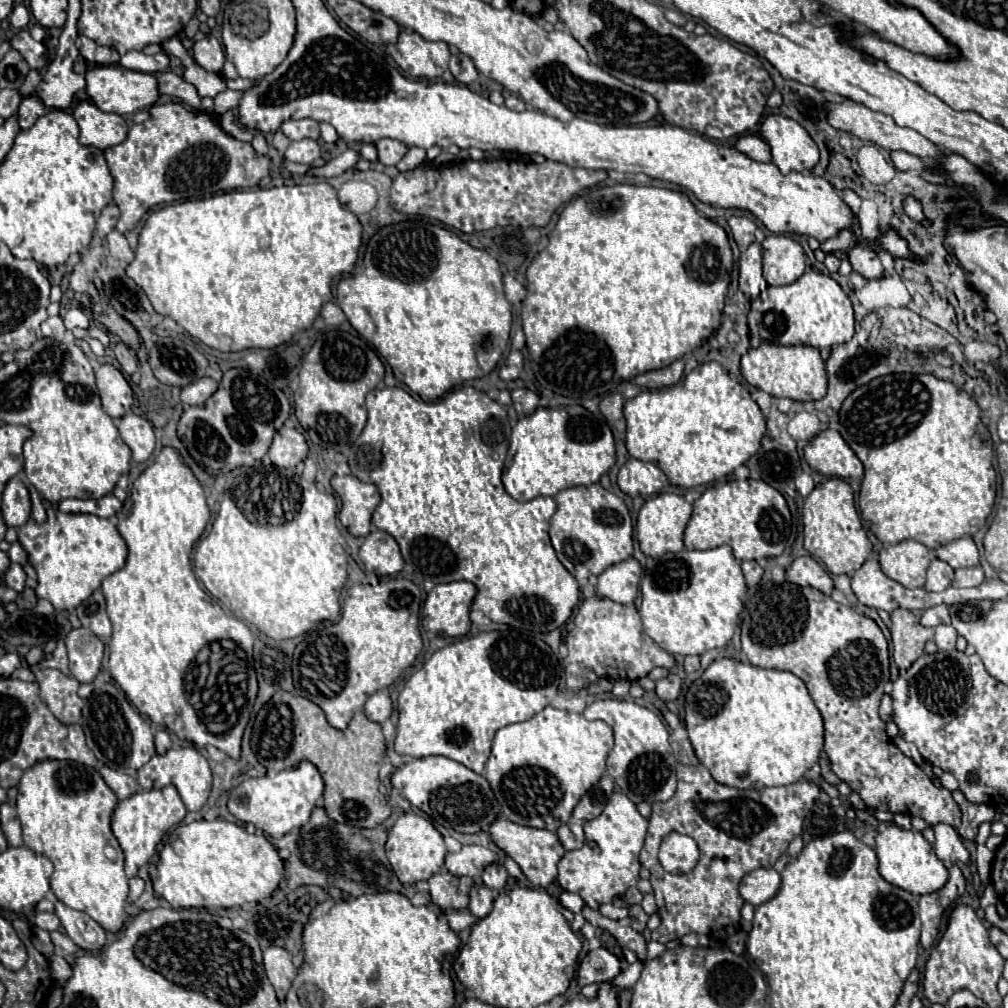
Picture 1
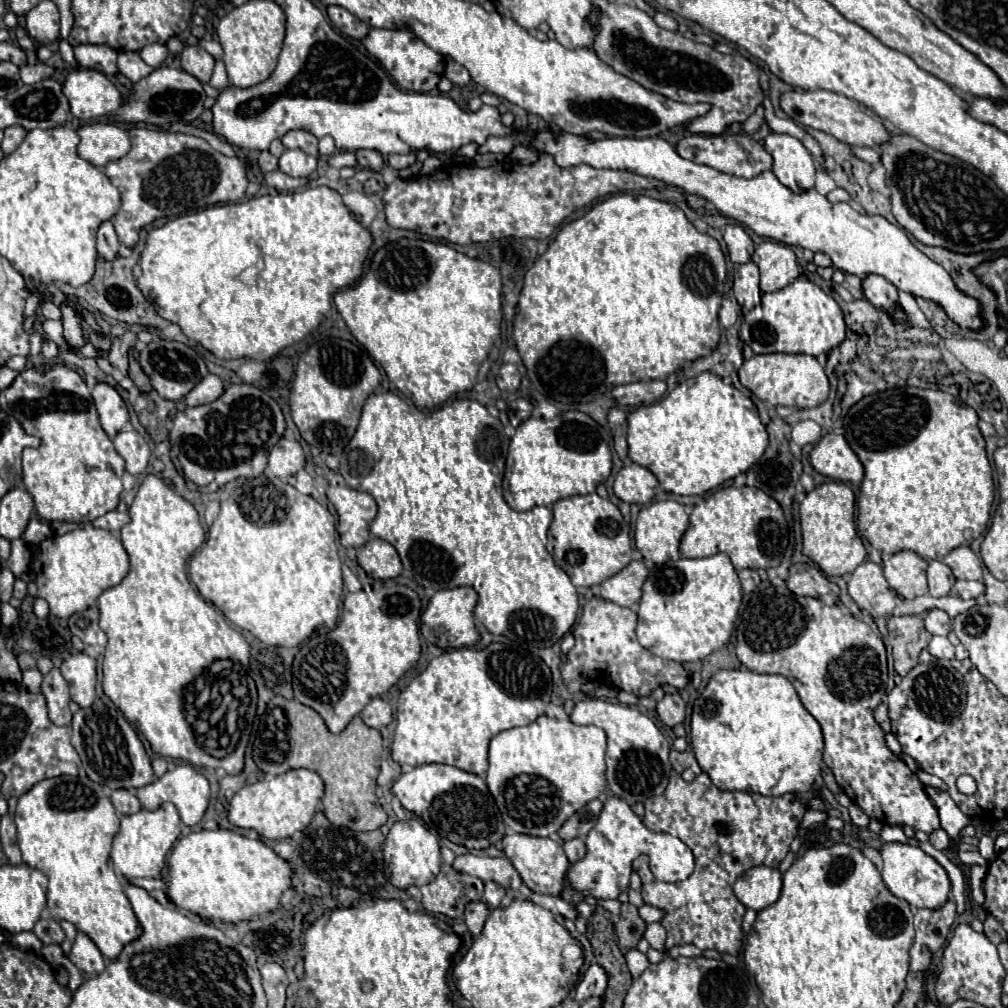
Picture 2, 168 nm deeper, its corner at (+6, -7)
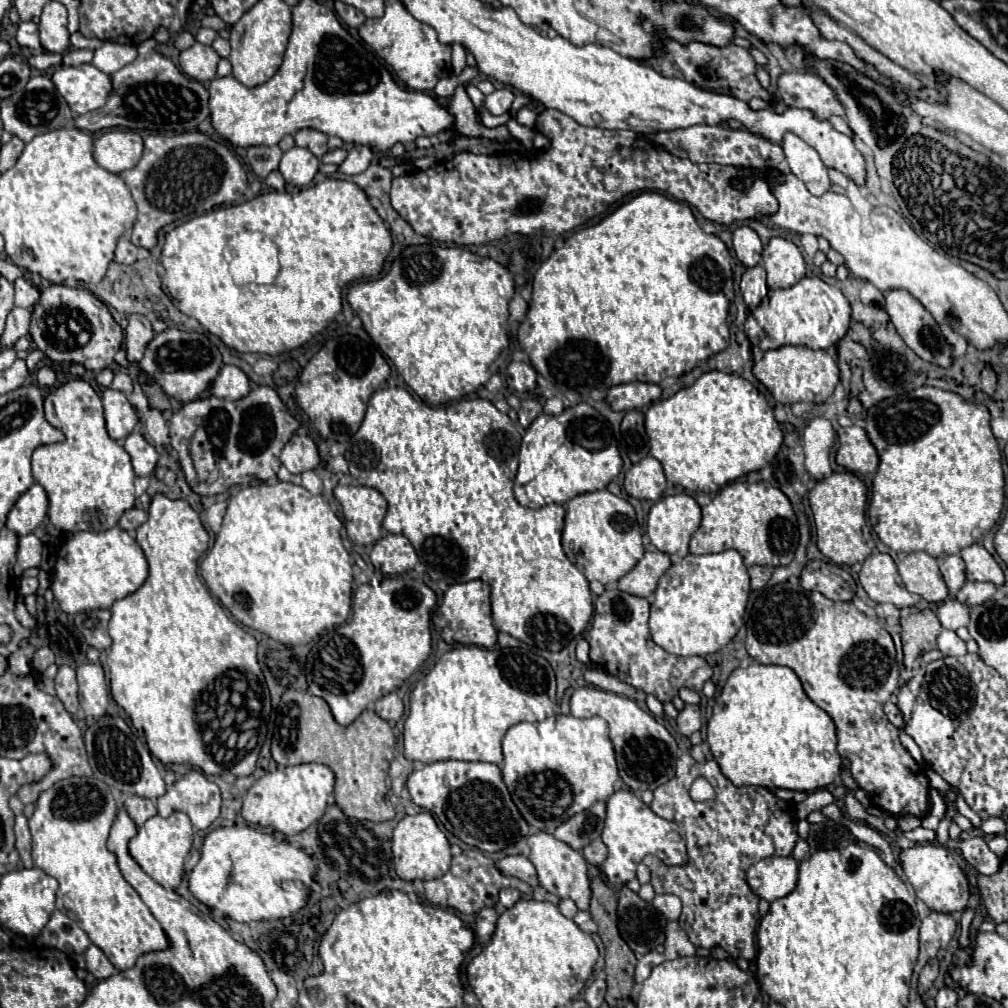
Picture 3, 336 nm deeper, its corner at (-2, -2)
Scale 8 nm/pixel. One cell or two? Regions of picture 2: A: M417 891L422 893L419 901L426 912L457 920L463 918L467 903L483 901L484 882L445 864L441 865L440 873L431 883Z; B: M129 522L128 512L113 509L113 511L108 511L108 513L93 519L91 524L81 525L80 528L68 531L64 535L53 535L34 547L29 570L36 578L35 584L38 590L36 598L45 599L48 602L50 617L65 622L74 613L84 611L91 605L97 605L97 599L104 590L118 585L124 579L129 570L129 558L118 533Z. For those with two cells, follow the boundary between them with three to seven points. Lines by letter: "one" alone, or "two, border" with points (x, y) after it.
A: one
B: two, border (91, 523), (93, 526), (106, 528), (117, 533)

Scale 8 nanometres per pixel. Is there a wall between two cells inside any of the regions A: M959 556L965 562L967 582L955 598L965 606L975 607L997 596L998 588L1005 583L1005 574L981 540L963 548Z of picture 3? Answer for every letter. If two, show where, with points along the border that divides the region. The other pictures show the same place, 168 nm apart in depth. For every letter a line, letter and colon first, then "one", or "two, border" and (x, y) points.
A: two, border (967, 581), (989, 581), (997, 588)

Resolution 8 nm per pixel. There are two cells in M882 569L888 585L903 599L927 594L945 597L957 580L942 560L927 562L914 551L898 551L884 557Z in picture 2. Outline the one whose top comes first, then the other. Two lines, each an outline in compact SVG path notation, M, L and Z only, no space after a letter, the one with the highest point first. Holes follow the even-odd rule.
M898 551L884 557L882 569L888 585L903 599L929 594L926 569L929 562L914 551Z
M931 560L926 569L927 586L930 596L934 598L945 597L957 579L951 569L941 561Z

